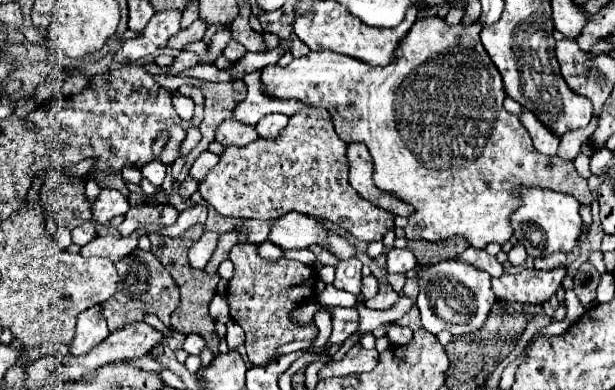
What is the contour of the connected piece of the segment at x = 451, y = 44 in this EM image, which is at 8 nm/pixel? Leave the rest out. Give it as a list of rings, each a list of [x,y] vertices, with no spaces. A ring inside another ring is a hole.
[[[438,16],[418,18],[404,40],[400,40],[394,60],[384,68],[372,68],[332,50],[316,50],[294,58],[286,68],[278,64],[266,66],[260,74],[262,94],[326,108],[340,140],[346,144],[364,144],[374,158],[374,180],[378,188],[394,192],[416,210],[404,228],[408,240],[438,242],[460,234],[472,248],[484,250],[490,242],[504,244],[512,236],[510,216],[520,206],[520,198],[510,198],[512,190],[548,188],[570,194],[580,204],[592,204],[592,192],[572,162],[558,156],[552,156],[552,160],[540,156],[532,148],[532,140],[520,120],[504,110],[502,100],[506,94],[502,76],[480,42],[480,30],[480,22],[450,26]]]

